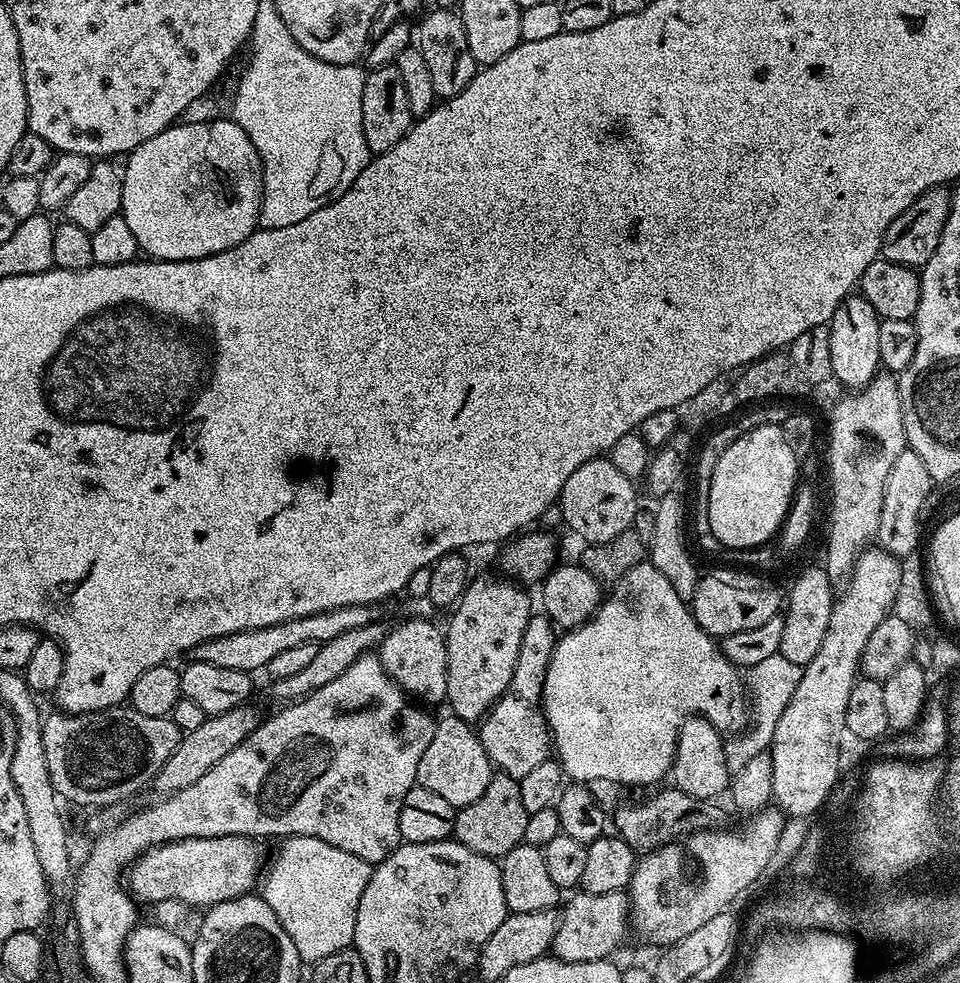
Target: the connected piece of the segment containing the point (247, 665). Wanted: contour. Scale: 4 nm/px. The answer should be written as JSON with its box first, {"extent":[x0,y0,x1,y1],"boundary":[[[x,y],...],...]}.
{"extent":[194,604,373,673],"boundary":[[[354,604],[335,608],[333,612],[319,612],[300,618],[290,618],[286,622],[278,622],[274,626],[242,630],[236,634],[215,636],[213,640],[205,640],[194,649],[195,659],[210,662],[214,666],[226,666],[230,670],[242,670],[255,673],[255,668],[267,669],[270,658],[282,654],[282,650],[290,650],[294,646],[313,643],[324,644],[330,638],[338,638],[346,630],[354,630],[358,626],[373,623],[372,608],[367,604]]]}

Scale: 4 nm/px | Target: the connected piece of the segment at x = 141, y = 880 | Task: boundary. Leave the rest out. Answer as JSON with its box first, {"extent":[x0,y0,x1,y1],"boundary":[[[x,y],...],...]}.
{"extent":[127,836,265,910],"boundary":[[[191,836],[188,840],[155,844],[127,865],[127,891],[137,901],[146,900],[150,906],[161,900],[178,900],[181,905],[193,904],[199,910],[247,896],[255,884],[257,887],[265,867],[260,844],[259,839],[251,836]]]}

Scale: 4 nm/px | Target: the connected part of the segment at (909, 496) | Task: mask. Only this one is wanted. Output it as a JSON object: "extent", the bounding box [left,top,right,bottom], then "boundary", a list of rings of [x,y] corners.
{"extent":[874,447,934,558],"boundary":[[[904,447],[902,454],[890,466],[890,474],[886,474],[886,486],[882,494],[882,510],[878,518],[878,530],[874,534],[875,539],[880,539],[879,547],[895,558],[905,558],[916,548],[920,540],[920,528],[922,521],[920,511],[926,502],[926,498],[933,495],[934,481],[930,470],[922,463],[922,458],[910,447]]]}

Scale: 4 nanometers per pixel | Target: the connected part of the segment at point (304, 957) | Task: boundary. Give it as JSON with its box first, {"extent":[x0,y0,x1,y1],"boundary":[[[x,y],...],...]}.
{"extent":[262,836,373,966],"boundary":[[[290,836],[281,844],[284,845],[272,869],[270,864],[263,877],[262,895],[270,910],[278,914],[282,930],[290,934],[290,942],[294,942],[301,961],[311,966],[334,954],[334,950],[353,947],[358,902],[372,876],[373,865],[318,838]]]}

